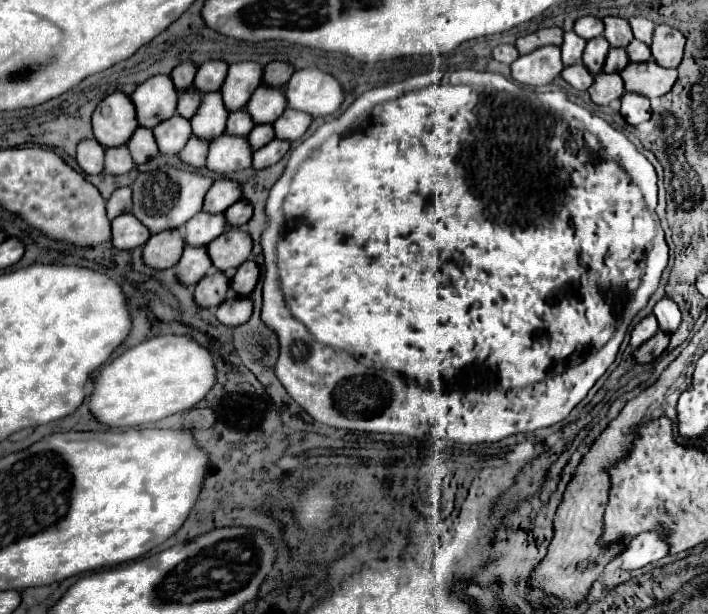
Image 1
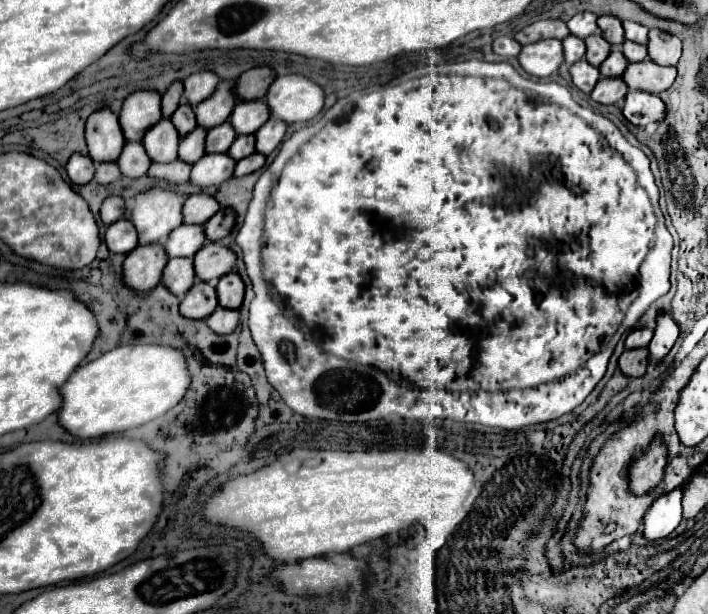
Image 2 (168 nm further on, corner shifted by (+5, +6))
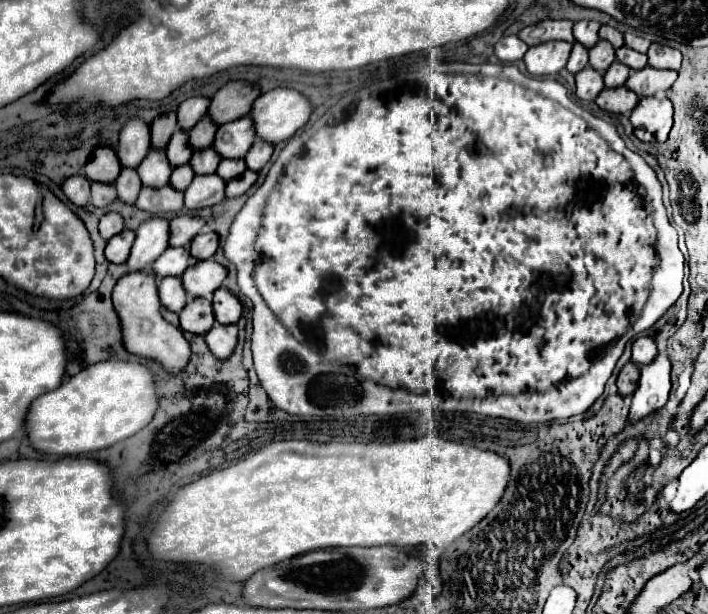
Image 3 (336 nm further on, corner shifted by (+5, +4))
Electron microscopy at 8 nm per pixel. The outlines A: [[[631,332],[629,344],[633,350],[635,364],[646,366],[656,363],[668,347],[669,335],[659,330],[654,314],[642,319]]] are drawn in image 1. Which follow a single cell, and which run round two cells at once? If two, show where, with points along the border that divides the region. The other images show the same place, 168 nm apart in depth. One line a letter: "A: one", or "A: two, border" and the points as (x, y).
A: two, border (658, 329), (651, 338), (633, 350)

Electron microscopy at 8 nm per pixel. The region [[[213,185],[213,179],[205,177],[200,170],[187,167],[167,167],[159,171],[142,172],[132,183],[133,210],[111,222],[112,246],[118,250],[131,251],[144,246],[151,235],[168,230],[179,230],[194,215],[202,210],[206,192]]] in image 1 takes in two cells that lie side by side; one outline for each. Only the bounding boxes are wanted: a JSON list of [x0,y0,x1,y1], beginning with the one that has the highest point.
[[131,167,213,235],[111,214,150,251]]

